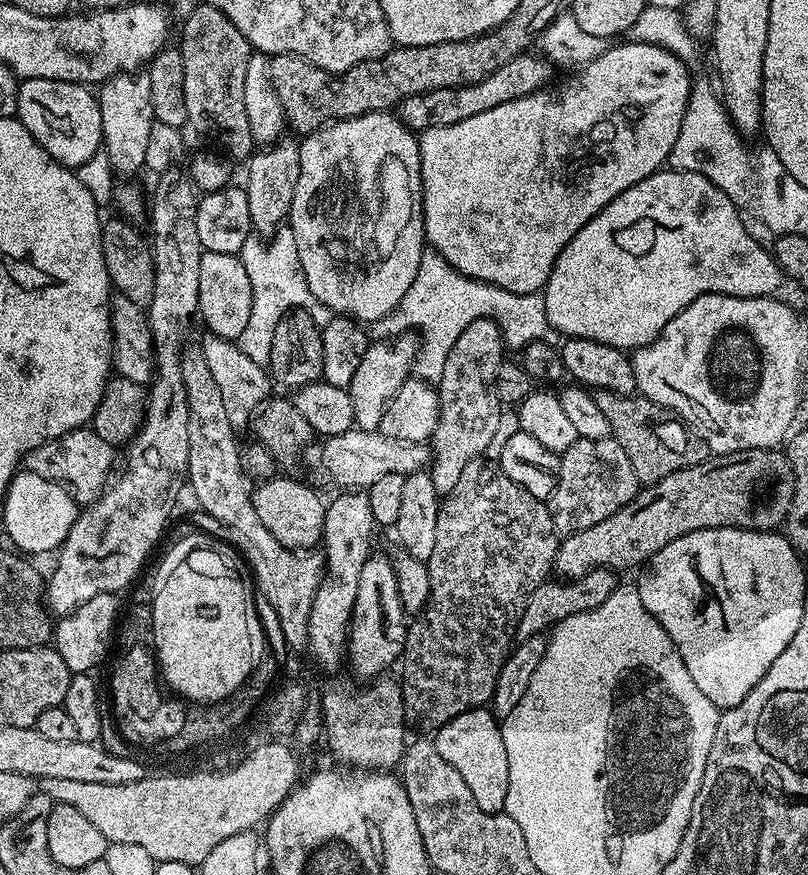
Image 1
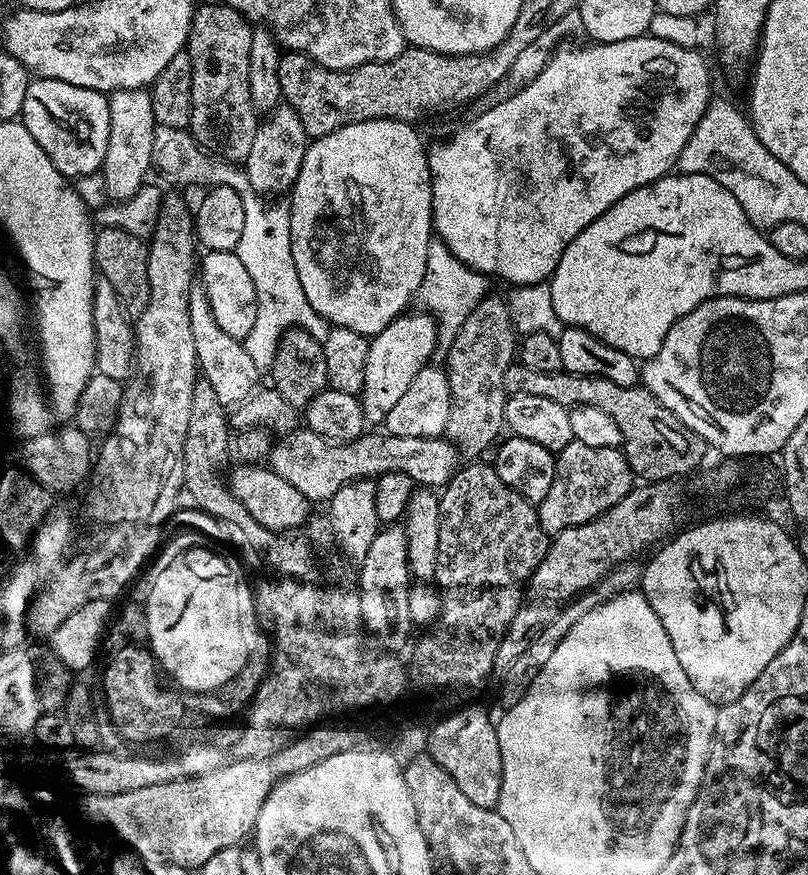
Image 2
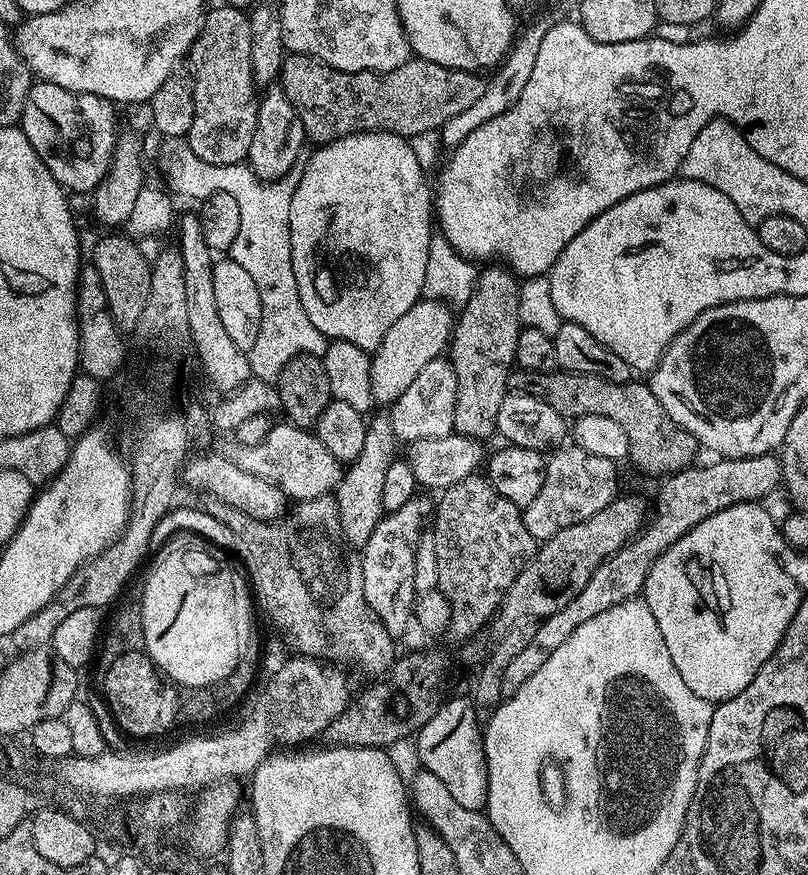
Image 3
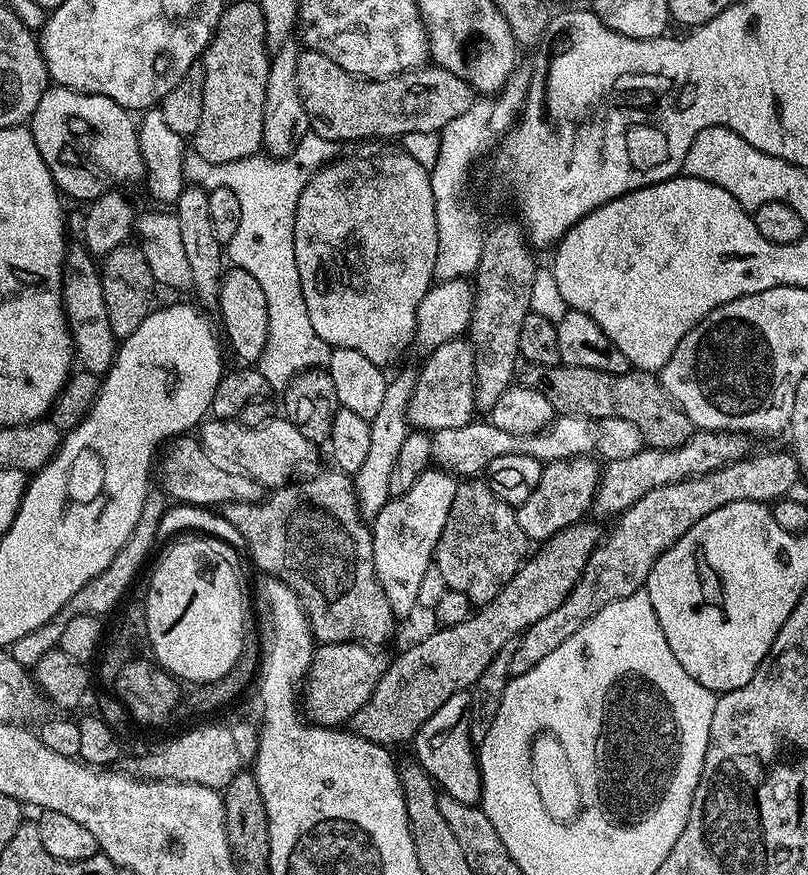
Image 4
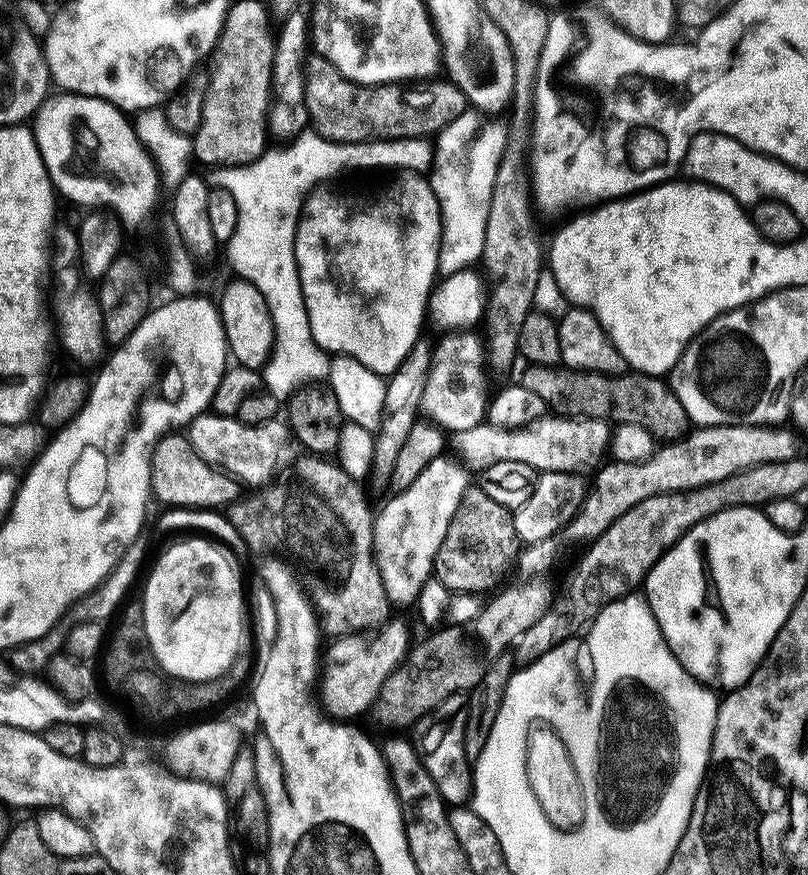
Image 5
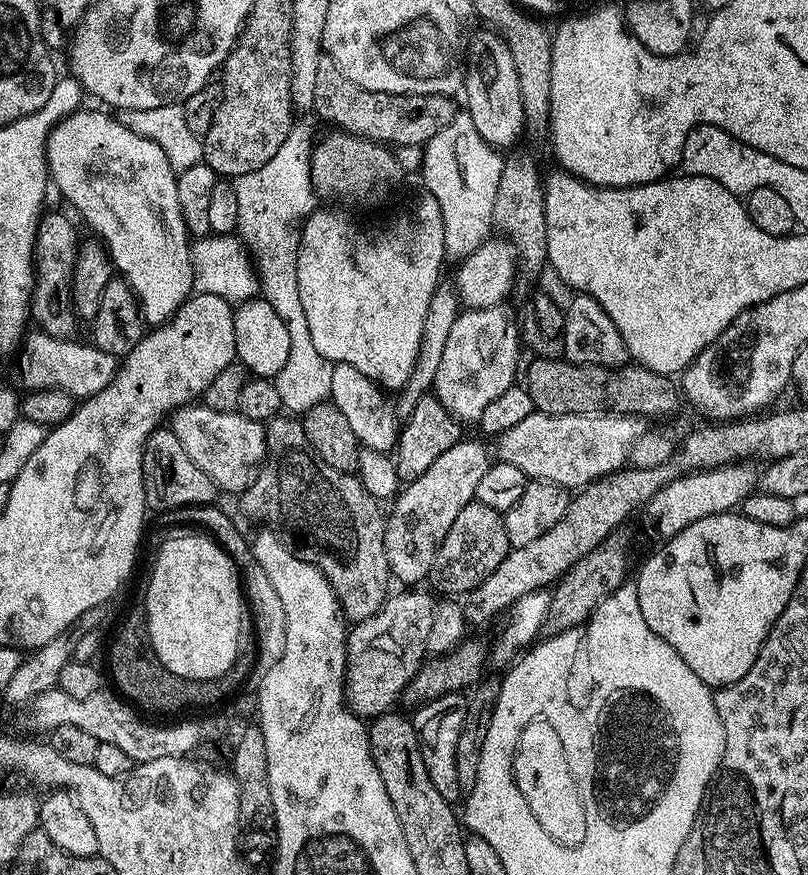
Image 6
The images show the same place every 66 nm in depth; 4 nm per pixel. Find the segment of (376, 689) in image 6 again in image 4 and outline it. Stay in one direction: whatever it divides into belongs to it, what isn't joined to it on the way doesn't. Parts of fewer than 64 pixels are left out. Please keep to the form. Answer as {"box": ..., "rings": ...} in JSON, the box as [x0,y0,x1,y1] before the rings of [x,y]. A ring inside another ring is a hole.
{"box":[302,644,386,728],"rings":[[[320,644],[313,651],[312,665],[302,684],[302,704],[311,723],[326,728],[344,726],[355,712],[362,710],[386,667],[386,660],[376,652],[379,651],[363,644]]]}

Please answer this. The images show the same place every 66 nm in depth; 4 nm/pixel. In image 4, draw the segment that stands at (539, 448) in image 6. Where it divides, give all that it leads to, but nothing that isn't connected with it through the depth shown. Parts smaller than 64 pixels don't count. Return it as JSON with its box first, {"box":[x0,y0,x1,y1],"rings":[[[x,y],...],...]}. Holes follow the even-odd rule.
{"box":[432,416,599,478],"rings":[[[560,416],[543,431],[524,436],[508,434],[506,430],[484,420],[482,424],[473,422],[435,433],[432,436],[432,459],[445,472],[451,472],[460,478],[476,478],[487,469],[494,458],[501,457],[502,454],[524,453],[543,463],[589,455],[597,449],[598,436],[599,425],[584,416]]]}

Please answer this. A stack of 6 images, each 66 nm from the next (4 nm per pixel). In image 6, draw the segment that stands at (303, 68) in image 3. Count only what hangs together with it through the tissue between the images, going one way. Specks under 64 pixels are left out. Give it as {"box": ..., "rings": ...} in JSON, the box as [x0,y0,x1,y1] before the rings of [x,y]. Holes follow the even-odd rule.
{"box":[312,55,458,146],"rings":[[[321,55],[318,74],[314,77],[312,108],[333,129],[375,140],[389,146],[423,146],[438,130],[450,126],[458,111],[457,101],[451,96],[407,96],[366,90],[346,78],[334,66],[329,56]]]}

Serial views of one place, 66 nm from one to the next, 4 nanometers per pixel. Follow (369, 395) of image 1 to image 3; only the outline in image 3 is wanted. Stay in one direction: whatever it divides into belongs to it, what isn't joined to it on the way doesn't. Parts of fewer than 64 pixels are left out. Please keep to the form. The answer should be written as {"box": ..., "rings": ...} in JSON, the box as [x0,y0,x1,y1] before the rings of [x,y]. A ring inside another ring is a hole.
{"box":[370,298,454,406],"rings":[[[421,298],[417,300],[390,330],[386,330],[386,338],[382,338],[376,351],[371,353],[370,382],[372,398],[377,405],[390,406],[395,400],[402,398],[406,386],[418,378],[418,373],[426,367],[426,362],[434,362],[445,355],[453,338],[454,312],[442,300]]]}

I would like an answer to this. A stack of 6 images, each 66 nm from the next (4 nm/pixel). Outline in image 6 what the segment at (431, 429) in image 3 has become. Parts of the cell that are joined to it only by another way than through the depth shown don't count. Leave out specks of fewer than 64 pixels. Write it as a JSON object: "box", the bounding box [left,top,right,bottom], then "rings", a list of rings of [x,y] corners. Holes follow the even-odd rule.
{"box":[432,306,522,422],"rings":[[[497,306],[461,311],[450,329],[450,338],[446,338],[432,387],[442,406],[461,422],[479,421],[482,410],[517,383],[516,367],[520,364],[522,341],[517,321],[511,320],[504,310]]]}

